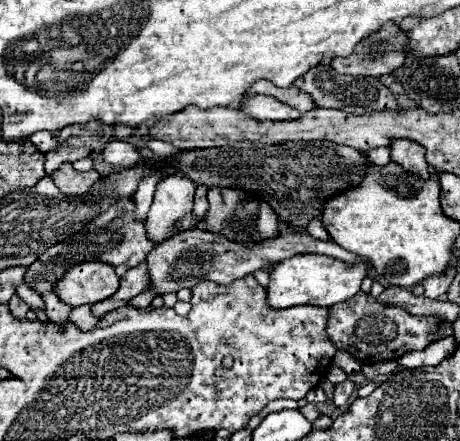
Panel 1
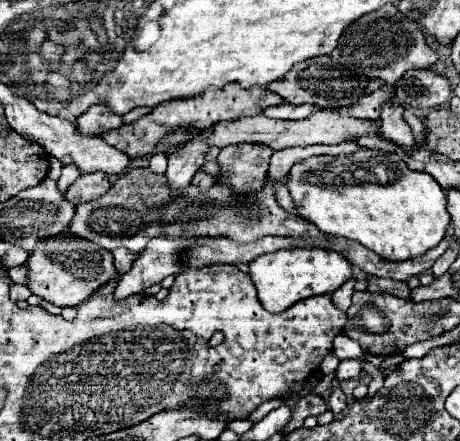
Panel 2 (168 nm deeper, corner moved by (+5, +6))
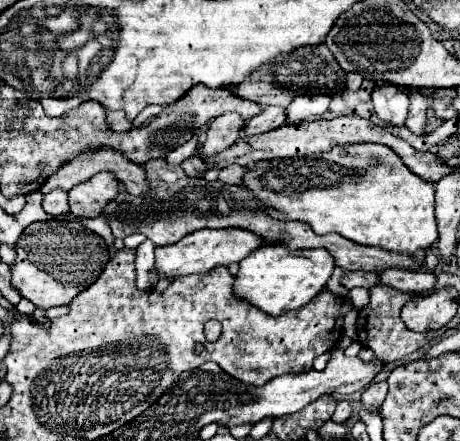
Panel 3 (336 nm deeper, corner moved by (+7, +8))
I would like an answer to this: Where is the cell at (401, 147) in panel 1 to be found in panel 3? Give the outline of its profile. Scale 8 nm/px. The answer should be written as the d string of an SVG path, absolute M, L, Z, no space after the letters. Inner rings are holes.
M377 84L371 96L375 112L381 120L391 126L405 126L409 110L409 98L405 94L405 88L399 88L395 84Z

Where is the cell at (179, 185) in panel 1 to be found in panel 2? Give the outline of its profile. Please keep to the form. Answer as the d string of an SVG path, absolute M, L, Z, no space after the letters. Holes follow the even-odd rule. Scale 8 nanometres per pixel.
M197 138L197 140L189 140L181 152L169 154L169 166L165 176L167 176L167 186L171 186L171 190L185 190L191 184L193 174L205 162L203 156L207 148L209 146L205 138Z

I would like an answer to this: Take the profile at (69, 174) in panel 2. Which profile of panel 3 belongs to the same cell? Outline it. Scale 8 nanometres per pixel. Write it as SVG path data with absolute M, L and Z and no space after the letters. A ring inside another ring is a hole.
M57 188L49 194L43 196L43 210L51 216L61 216L69 212L69 204L67 204L67 192Z

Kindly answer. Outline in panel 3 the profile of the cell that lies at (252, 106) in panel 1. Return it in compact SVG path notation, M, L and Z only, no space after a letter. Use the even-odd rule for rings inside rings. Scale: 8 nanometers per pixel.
M295 96L295 100L287 106L287 118L293 120L309 120L313 116L321 116L327 112L331 96Z

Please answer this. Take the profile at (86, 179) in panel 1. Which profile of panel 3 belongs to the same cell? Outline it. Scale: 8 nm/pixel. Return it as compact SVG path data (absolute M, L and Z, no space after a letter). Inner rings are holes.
M101 172L93 178L77 184L69 192L71 214L77 218L97 218L103 214L105 204L119 194L119 180L113 172Z

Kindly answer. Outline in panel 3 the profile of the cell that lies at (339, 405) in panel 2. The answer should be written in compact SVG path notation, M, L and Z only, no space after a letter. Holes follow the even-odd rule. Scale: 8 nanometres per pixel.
M339 402L337 408L335 408L335 414L331 416L331 420L337 422L337 424L343 424L349 418L351 418L351 404L349 402Z

